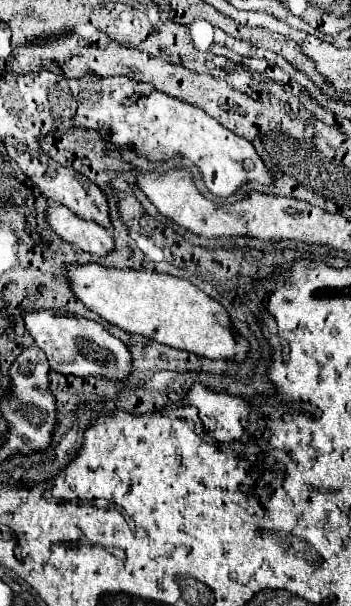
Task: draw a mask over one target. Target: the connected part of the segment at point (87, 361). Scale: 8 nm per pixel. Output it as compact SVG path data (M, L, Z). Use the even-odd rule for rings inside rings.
M23 310L21 318L35 344L45 352L51 370L75 376L107 376L111 380L125 380L131 370L131 356L125 344L111 336L99 322L83 316L61 316L55 310Z

